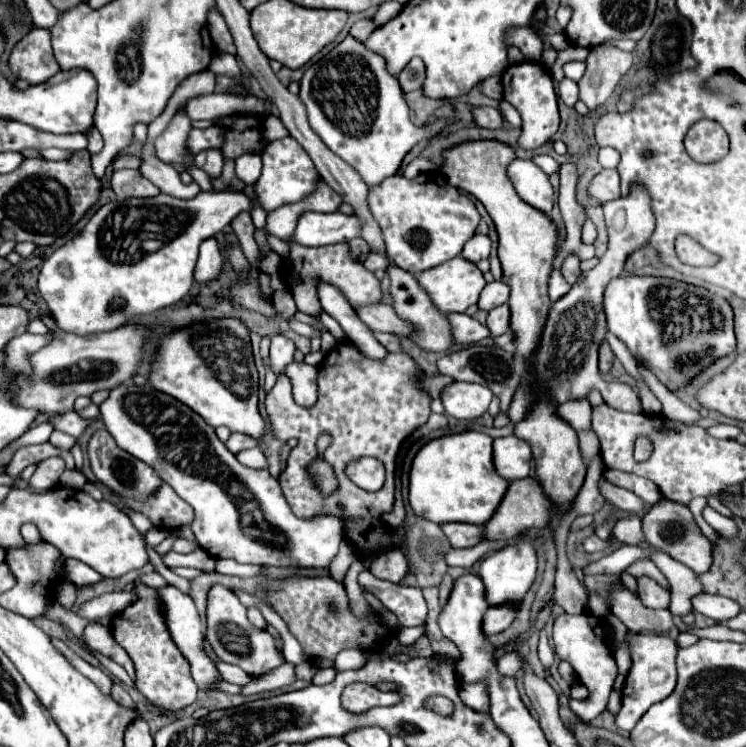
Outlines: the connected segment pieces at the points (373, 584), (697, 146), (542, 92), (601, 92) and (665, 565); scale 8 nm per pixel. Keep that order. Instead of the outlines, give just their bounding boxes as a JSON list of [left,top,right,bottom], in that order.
[[358,569,428,627],[686,119,728,163],[502,61,560,149],[580,45,632,109],[654,553,701,617]]

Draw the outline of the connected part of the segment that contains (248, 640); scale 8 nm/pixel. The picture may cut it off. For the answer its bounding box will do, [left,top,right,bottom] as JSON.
[206,585,284,677]

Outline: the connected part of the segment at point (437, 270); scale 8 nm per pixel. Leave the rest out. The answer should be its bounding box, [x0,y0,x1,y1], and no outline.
[416,257,486,313]

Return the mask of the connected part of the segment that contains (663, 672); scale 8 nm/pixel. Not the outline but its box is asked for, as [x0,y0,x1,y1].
[616,635,676,731]

